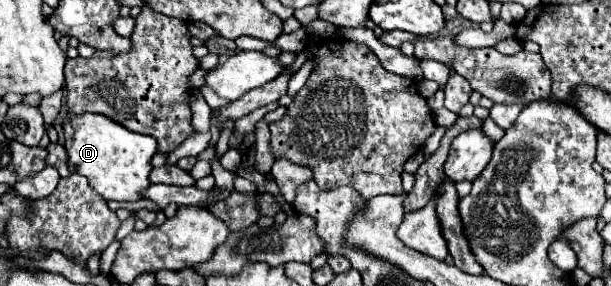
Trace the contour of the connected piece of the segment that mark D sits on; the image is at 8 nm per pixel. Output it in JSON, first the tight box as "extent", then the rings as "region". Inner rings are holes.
{"extent":[64,113,156,201],"region":[[[96,113],[68,115],[64,121],[64,137],[68,151],[68,167],[72,173],[84,175],[92,189],[104,201],[140,201],[144,191],[152,185],[148,175],[154,169],[152,157],[156,155],[156,139],[150,135],[140,135],[116,125],[112,119]]]}

